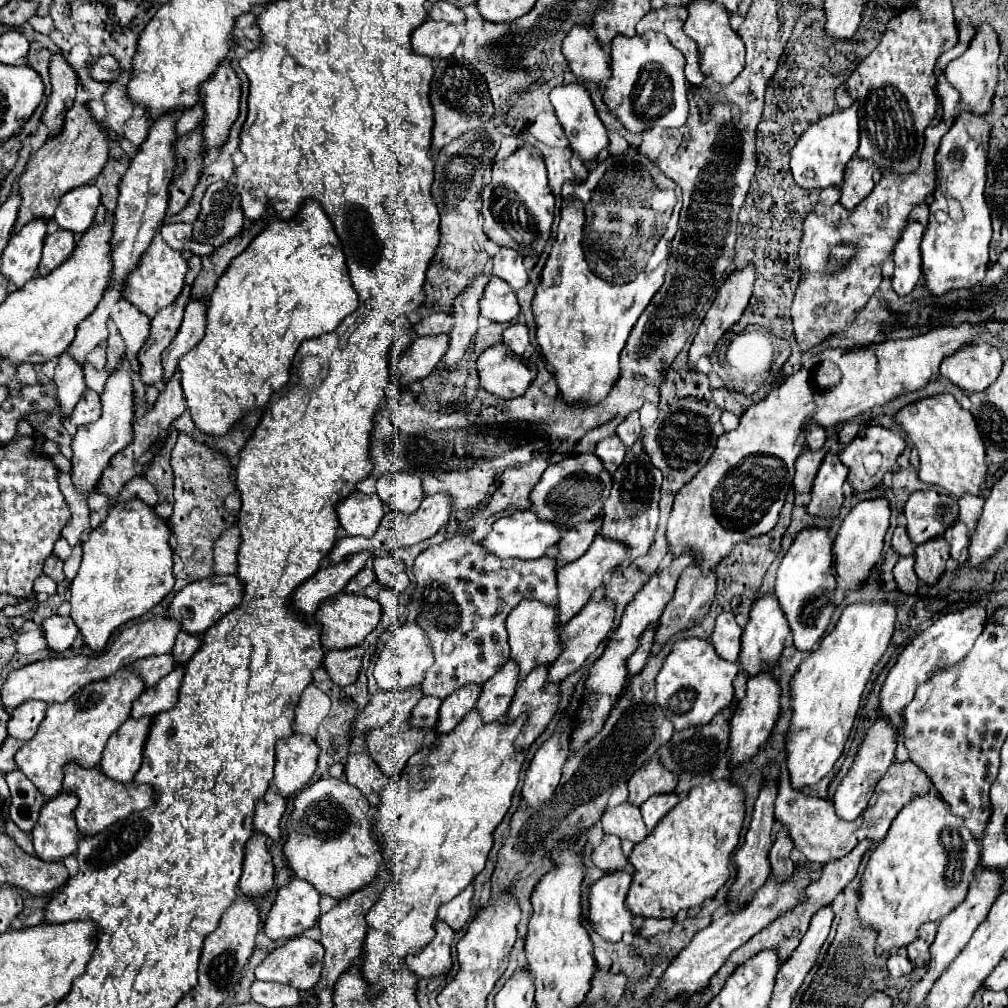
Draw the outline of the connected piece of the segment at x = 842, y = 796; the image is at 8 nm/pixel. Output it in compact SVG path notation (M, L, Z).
M879 717L873 723L873 727L867 731L867 737L865 737L863 745L859 747L855 763L851 765L847 777L841 781L841 785L837 787L837 793L833 797L833 805L835 805L835 811L837 811L839 819L853 821L863 813L863 809L867 807L877 783L883 779L883 775L887 773L887 767L895 759L895 741L897 741L897 737L895 737L895 731L891 727L891 723Z

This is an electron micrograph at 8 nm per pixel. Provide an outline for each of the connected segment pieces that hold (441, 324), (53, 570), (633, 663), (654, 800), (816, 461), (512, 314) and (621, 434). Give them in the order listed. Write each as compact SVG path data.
M435 313L435 315L423 317L421 321L417 321L413 325L415 335L419 335L419 337L429 337L429 335L437 335L437 333L449 333L451 327L453 327L451 317L447 317L443 313Z
M53 555L45 561L43 573L45 573L45 575L49 575L55 583L65 581L65 575L63 575L63 561L59 561L59 559L57 559L57 557L53 557Z
M649 629L647 633L643 633L643 635L641 635L637 651L629 657L629 661L627 661L629 675L641 673L641 669L643 669L643 667L645 667L645 663L647 663L649 653L651 653L651 645L653 645L653 629Z
M665 793L665 795L655 795L651 799L647 799L639 809L643 813L643 821L647 825L649 831L653 831L653 827L679 803L679 795L675 793Z
M829 441L817 453L807 451L807 453L799 455L797 465L795 465L795 479L793 479L793 491L795 491L795 495L809 493L809 489L813 485L813 479L815 479L815 475L819 471L819 465L821 465L821 461L823 461L823 457L825 457L827 451L829 451Z
M491 277L479 305L481 315L497 323L511 323L521 311L515 291L507 287L507 283L503 283L499 277Z
M633 411L619 427L617 427L617 437L625 447L631 447L639 437L641 437L641 423L639 423L639 413Z

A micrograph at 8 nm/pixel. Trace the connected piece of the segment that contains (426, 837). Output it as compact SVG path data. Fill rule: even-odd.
M471 709L461 723L451 731L437 737L429 747L419 749L397 779L393 779L381 793L381 805L375 815L375 833L381 835L383 855L389 857L389 867L395 879L385 887L379 901L367 913L367 937L363 947L363 975L371 993L381 993L391 975L403 967L409 953L419 953L421 947L433 939L433 923L443 903L459 895L485 867L487 855L493 849L493 831L503 821L511 807L513 791L519 783L519 771L527 757L527 749L515 747L515 737L521 733L527 715L519 715L511 723L485 723L479 709ZM399 853L401 865L393 865L391 857Z

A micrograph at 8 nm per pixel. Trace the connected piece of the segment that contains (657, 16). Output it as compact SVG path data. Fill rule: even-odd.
M665 5L661 9L651 9L639 23L637 23L637 33L645 31L657 31L665 33L667 39L685 55L685 77L691 85L701 85L705 81L705 75L699 65L699 51L697 43L685 35L683 23L687 19L687 9L685 7L671 7Z

